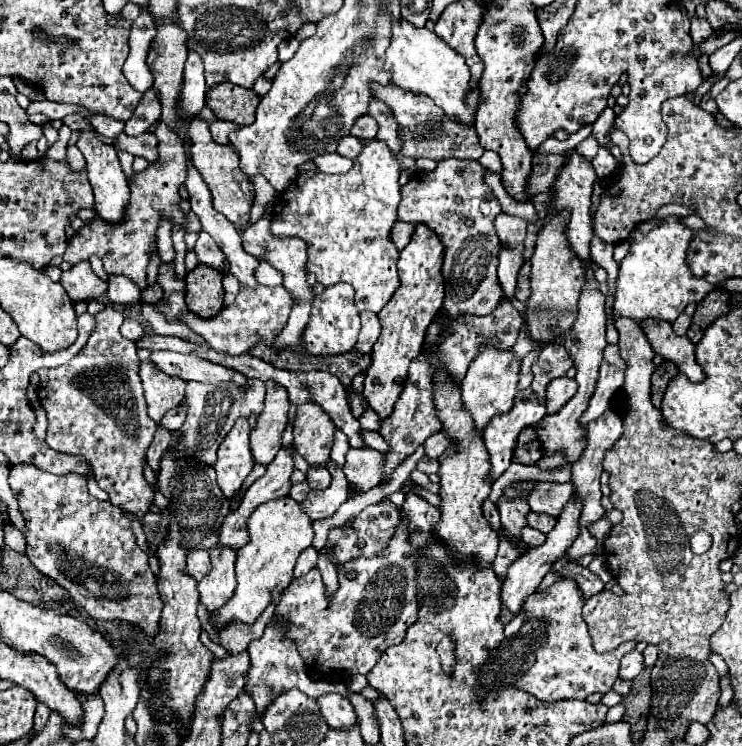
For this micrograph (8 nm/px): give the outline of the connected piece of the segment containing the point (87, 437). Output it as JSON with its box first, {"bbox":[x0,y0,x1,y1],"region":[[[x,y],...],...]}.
{"bbox":[38,306,158,516],"region":[[[114,306],[98,312],[94,332],[74,360],[58,368],[38,370],[38,400],[48,414],[46,444],[56,452],[86,458],[110,502],[142,516],[154,500],[154,490],[142,470],[158,424],[148,416],[138,376],[140,360],[134,342],[120,334],[122,320],[122,312]]]}

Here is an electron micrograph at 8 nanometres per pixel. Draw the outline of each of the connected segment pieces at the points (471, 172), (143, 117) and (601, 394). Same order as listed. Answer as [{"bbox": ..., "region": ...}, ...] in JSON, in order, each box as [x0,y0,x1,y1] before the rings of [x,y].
[{"bbox":[398,158,502,316],"region":[[[446,158],[440,160],[432,172],[416,172],[416,178],[402,186],[398,220],[430,226],[446,246],[442,266],[446,298],[442,310],[448,316],[490,314],[490,310],[498,306],[498,298],[502,298],[496,278],[502,244],[492,224],[494,216],[502,210],[496,196],[482,180],[484,170],[480,162]]]},{"bbox":[124,88,162,136],"region":[[[148,88],[138,104],[138,108],[134,110],[132,118],[126,122],[124,126],[124,132],[128,136],[136,136],[136,134],[142,134],[146,132],[158,118],[160,118],[160,112],[162,112],[162,106],[160,106],[160,98],[158,98],[158,92],[154,88]]]},{"bbox":[578,344,626,430],"region":[[[616,344],[614,346],[606,346],[596,390],[594,390],[594,394],[590,398],[590,404],[588,404],[586,412],[578,420],[578,424],[580,424],[582,430],[586,430],[590,422],[598,420],[608,410],[608,404],[610,404],[612,394],[624,382],[624,368],[626,368],[626,364],[622,362],[622,358],[618,354],[618,346]]]}]

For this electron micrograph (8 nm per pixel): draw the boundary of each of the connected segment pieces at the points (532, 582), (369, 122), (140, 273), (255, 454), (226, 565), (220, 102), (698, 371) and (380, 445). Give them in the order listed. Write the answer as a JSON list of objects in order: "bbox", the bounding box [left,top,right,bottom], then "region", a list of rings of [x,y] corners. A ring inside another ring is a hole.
[{"bbox":[502,500,580,614],"region":[[[570,500],[570,502],[564,506],[562,514],[558,516],[558,524],[556,524],[554,530],[546,536],[546,542],[544,542],[542,546],[538,546],[538,548],[532,548],[532,550],[528,550],[528,552],[524,552],[518,560],[514,560],[514,562],[508,566],[508,574],[506,574],[504,582],[502,582],[502,606],[504,606],[506,610],[510,610],[512,614],[520,612],[524,600],[526,600],[530,594],[536,592],[536,588],[538,588],[538,584],[542,582],[542,578],[550,572],[552,562],[556,562],[560,556],[566,554],[566,546],[570,546],[570,542],[574,542],[574,538],[578,536],[578,514],[580,514],[578,502]]]},{"bbox":[350,114,378,140],"region":[[[364,114],[364,116],[360,116],[360,118],[354,122],[354,126],[350,128],[350,134],[356,136],[356,138],[366,140],[366,138],[374,138],[374,136],[376,136],[376,130],[378,130],[376,120],[374,120],[372,116]]]},{"bbox":[64,120,200,288],"region":[[[162,120],[154,126],[154,136],[158,138],[158,160],[150,162],[146,170],[132,172],[128,186],[130,186],[130,202],[126,206],[124,218],[118,224],[104,222],[100,216],[96,216],[92,222],[84,224],[70,240],[68,248],[64,252],[64,260],[70,264],[78,264],[88,260],[92,254],[96,254],[104,262],[104,270],[108,274],[122,274],[130,280],[134,280],[140,288],[148,286],[146,270],[150,264],[150,246],[158,242],[156,230],[160,226],[162,218],[168,218],[172,226],[182,226],[182,230],[188,232],[200,232],[200,220],[194,212],[182,212],[180,210],[180,192],[178,188],[186,180],[186,152],[184,144],[178,138],[174,130],[168,128]]]},{"bbox":[250,380,290,466],"region":[[[266,380],[266,402],[264,410],[258,416],[258,424],[250,434],[252,458],[256,464],[268,466],[280,450],[280,436],[286,428],[290,410],[288,392],[274,380]]]},{"bbox":[198,546,236,614],"region":[[[214,546],[210,548],[210,558],[212,558],[212,570],[198,584],[200,600],[208,608],[208,614],[218,610],[218,606],[226,604],[226,598],[234,594],[236,550],[230,546]]]},{"bbox":[206,82,258,126],"region":[[[222,82],[208,90],[206,104],[212,108],[218,120],[228,120],[242,126],[254,120],[258,96],[252,90]]]},{"bbox":[642,322,706,382],"region":[[[642,322],[642,330],[654,354],[674,362],[678,372],[682,372],[690,382],[702,382],[702,378],[706,378],[702,366],[694,360],[694,344],[686,336],[676,336],[672,332],[672,324]]]},{"bbox":[362,430,386,452],"region":[[[362,430],[362,438],[364,438],[364,442],[370,448],[376,448],[378,452],[386,452],[386,442],[384,442],[384,438],[378,432],[374,432],[374,430]]]}]

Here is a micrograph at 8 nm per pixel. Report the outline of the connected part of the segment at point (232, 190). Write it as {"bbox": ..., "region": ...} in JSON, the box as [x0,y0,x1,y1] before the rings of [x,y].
{"bbox":[188,118,254,232],"region":[[[194,118],[194,122],[190,122],[188,126],[188,138],[192,142],[192,160],[194,166],[200,170],[204,182],[208,184],[210,192],[212,192],[212,204],[214,210],[218,210],[220,214],[224,214],[238,232],[244,232],[244,228],[250,224],[250,208],[252,208],[252,198],[254,198],[254,190],[252,190],[252,180],[242,172],[240,168],[240,158],[234,150],[234,146],[226,144],[216,144],[210,138],[210,130],[208,124]]]}

